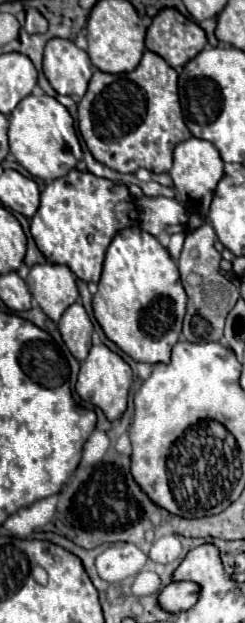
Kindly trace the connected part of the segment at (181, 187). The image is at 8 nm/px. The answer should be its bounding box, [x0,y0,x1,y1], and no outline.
[169,137,225,215]

